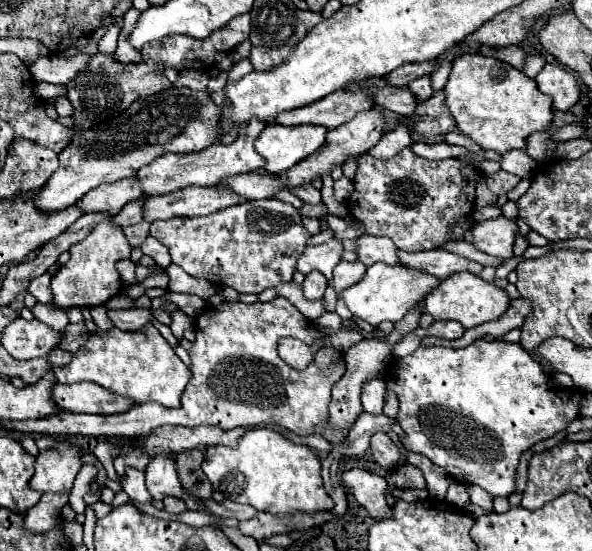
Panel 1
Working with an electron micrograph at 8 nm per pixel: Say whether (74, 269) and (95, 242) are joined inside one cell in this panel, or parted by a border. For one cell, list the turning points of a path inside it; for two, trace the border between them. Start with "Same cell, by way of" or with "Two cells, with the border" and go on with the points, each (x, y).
Same cell, by way of (83, 256)

